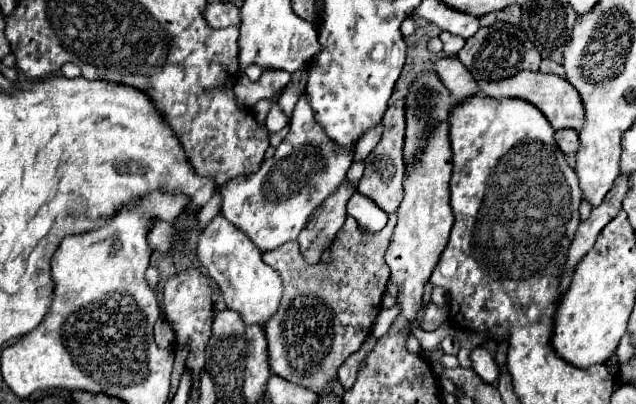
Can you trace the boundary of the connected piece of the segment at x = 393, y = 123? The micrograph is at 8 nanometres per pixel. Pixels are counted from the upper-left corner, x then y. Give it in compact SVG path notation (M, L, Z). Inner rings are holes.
M404 99L396 101L394 105L390 105L384 113L384 135L380 139L380 143L374 147L374 151L366 157L366 169L364 175L358 183L358 191L362 195L366 195L368 199L372 199L378 207L382 207L382 211L386 211L388 215L394 213L400 205L402 199L402 179L404 179L404 129L406 129L406 111L404 111Z

